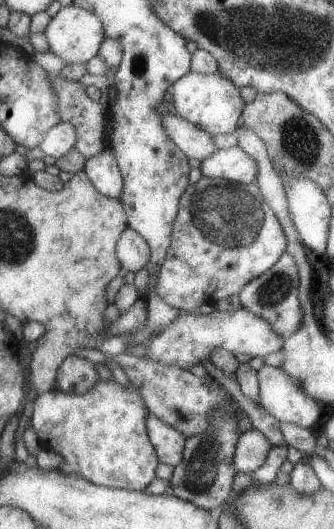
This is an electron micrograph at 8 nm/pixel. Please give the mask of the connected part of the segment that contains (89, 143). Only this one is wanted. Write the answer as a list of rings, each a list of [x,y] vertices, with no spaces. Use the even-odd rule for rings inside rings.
[[[46,72],[48,82],[50,83],[53,93],[58,99],[57,115],[61,122],[68,123],[74,127],[76,131],[75,149],[87,160],[94,158],[104,149],[108,148],[107,143],[107,111],[100,102],[94,102],[89,98],[79,81],[69,81],[65,79],[60,72]]]

